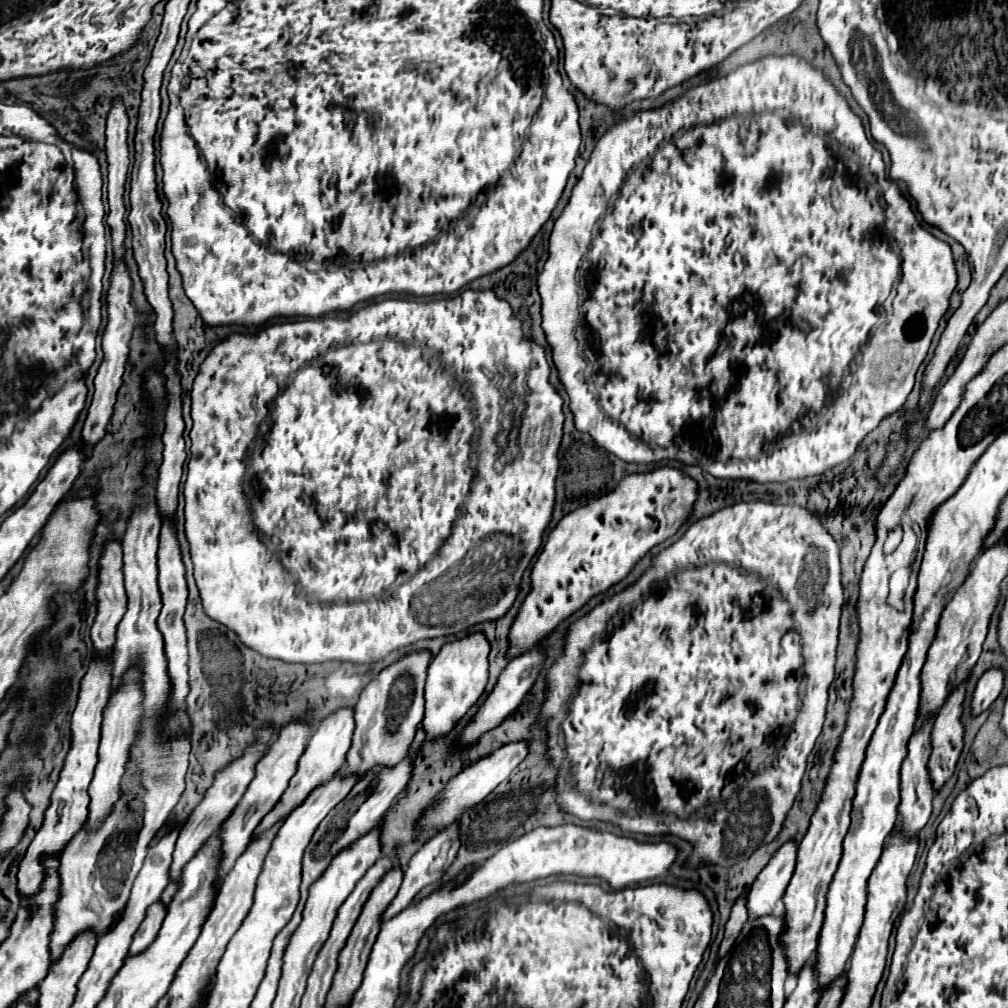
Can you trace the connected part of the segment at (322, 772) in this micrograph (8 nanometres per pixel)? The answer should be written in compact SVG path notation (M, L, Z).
M343 707L343 709L331 713L327 719L321 721L317 731L313 733L313 737L309 739L305 753L299 759L297 773L293 775L287 791L283 793L283 797L279 799L275 809L271 809L271 813L267 813L267 817L263 817L263 821L259 823L259 829L255 829L255 835L261 835L263 831L271 829L275 823L285 821L309 797L311 791L329 783L335 777L335 773L343 767L347 749L351 747L351 729L355 729L355 723L353 723L353 709L349 709L349 707Z

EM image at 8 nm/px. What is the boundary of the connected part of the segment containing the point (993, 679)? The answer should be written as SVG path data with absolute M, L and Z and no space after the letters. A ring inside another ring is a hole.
M987 669L983 673L983 677L979 679L977 687L975 687L975 693L973 693L973 701L971 701L971 707L973 707L973 715L979 715L983 711L987 711L991 707L991 703L1001 695L1003 691L1003 683L1005 683L1005 673L1003 669Z

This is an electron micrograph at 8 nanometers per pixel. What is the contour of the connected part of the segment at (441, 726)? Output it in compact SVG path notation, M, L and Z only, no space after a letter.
M481 633L457 639L455 643L443 645L437 657L427 667L425 679L425 717L421 721L425 739L435 741L447 737L447 733L467 715L467 711L479 701L485 691L489 677L489 643Z

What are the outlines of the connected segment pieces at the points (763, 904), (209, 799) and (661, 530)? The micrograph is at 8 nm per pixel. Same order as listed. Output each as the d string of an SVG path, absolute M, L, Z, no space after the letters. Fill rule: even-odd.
M789 841L781 845L767 867L759 873L755 883L747 893L747 909L753 917L771 915L777 901L783 897L783 889L791 879L791 869L795 869L797 843Z
M247 749L245 755L239 759L239 761L233 761L231 767L219 771L215 775L215 781L211 785L211 789L205 793L205 799L201 801L201 805L197 805L195 813L191 815L191 819L187 821L187 825L183 825L183 829L179 831L179 837L177 837L177 845L175 845L175 851L173 851L173 863L171 863L171 869L169 869L169 885L165 887L165 891L161 893L161 903L167 907L175 893L179 891L179 885L181 885L181 873L183 873L183 867L197 855L197 851L205 845L205 841L219 829L219 825L231 815L231 811L235 809L235 805L239 803L239 799L243 797L247 785L251 783L251 777L255 775L255 763L263 757L263 753L259 753L259 749Z
M663 467L645 475L627 475L609 495L589 501L585 507L575 509L565 515L559 525L547 535L543 551L539 553L533 573L531 573L531 593L525 597L521 611L509 633L509 655L519 657L521 653L533 649L547 633L551 633L565 617L581 609L593 595L605 593L611 585L619 583L637 561L655 545L663 543L689 517L693 503L697 499L697 483L677 469Z

